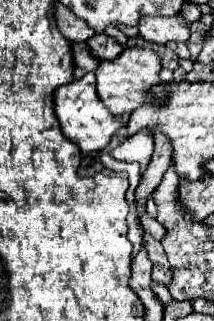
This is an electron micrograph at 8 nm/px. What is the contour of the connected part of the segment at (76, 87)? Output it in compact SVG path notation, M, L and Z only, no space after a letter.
M87 72L81 80L73 80L69 84L63 84L53 94L53 110L57 120L61 122L61 130L65 138L75 142L81 152L99 152L103 150L115 132L125 126L125 122L117 116L111 116L111 112L103 106L95 92L95 72Z

